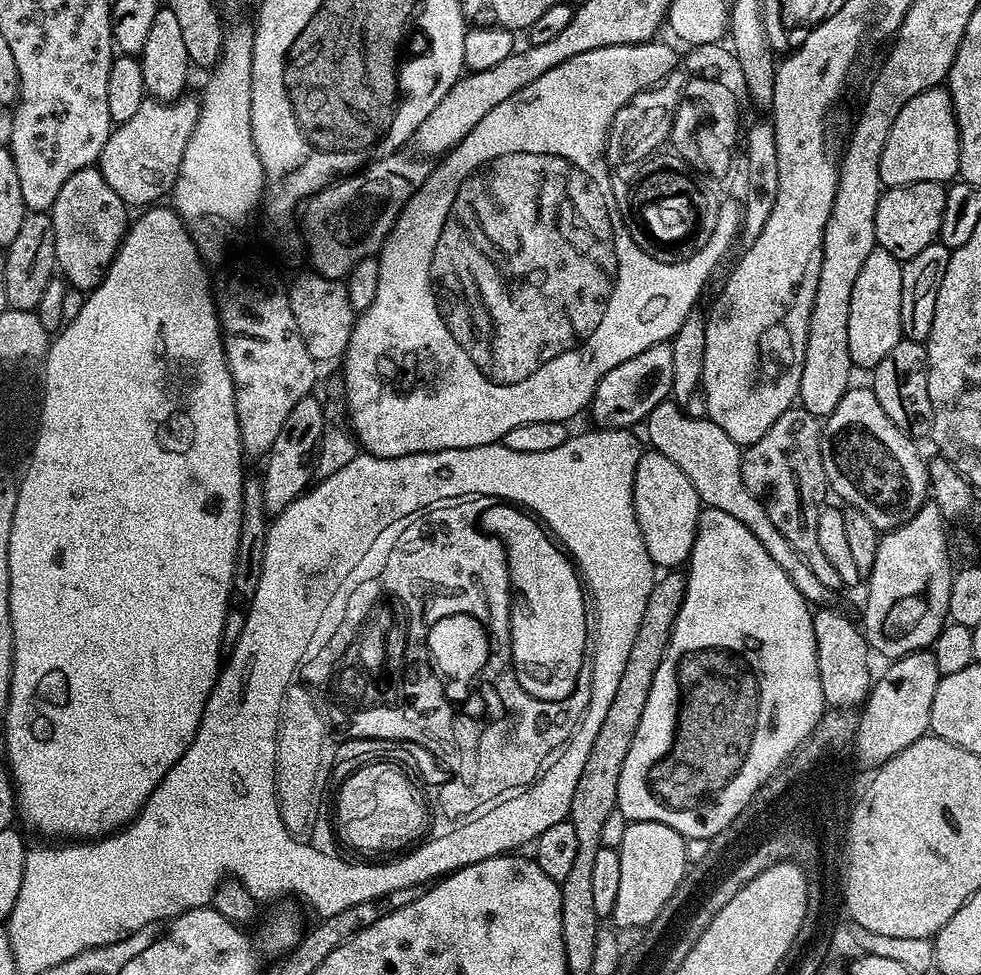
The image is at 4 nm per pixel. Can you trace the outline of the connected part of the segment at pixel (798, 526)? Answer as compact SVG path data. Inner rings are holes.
M793 406L782 415L758 438L758 442L747 445L742 452L742 482L757 494L766 495L766 507L770 522L782 530L786 542L794 546L796 553L804 559L806 566L814 570L822 586L833 590L841 587L838 570L830 566L822 546L818 546L818 514L822 507L824 492L829 491L826 470L822 466L820 449L821 421L806 409Z

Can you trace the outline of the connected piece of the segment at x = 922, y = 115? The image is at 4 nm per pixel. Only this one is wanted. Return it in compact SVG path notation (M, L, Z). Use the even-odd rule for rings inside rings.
M947 87L922 90L922 94L914 94L902 110L898 110L898 118L890 126L890 134L886 137L886 146L882 146L882 162L880 163L880 182L885 189L906 186L914 182L952 182L957 179L960 170L960 139L956 115L952 109L952 100L948 97Z

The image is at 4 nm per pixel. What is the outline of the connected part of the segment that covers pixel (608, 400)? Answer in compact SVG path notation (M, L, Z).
M671 343L655 344L650 350L642 350L642 354L634 354L634 358L626 358L622 366L614 366L610 374L598 382L598 386L592 395L590 413L592 412L593 425L596 428L627 428L631 429L632 424L647 421L650 410L658 406L663 400L669 399L672 395L672 383L674 382L674 354Z

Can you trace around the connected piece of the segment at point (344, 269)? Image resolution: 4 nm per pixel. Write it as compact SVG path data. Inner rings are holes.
M393 154L383 156L381 160L375 160L368 167L359 172L343 177L335 184L329 184L322 191L307 201L304 212L304 224L302 220L302 238L304 241L308 260L311 267L320 276L331 280L341 280L347 277L350 269L364 257L377 255L389 230L400 216L400 212L406 206L406 202L426 182L426 178L432 173L433 165L427 159L419 155L404 156L405 154Z

